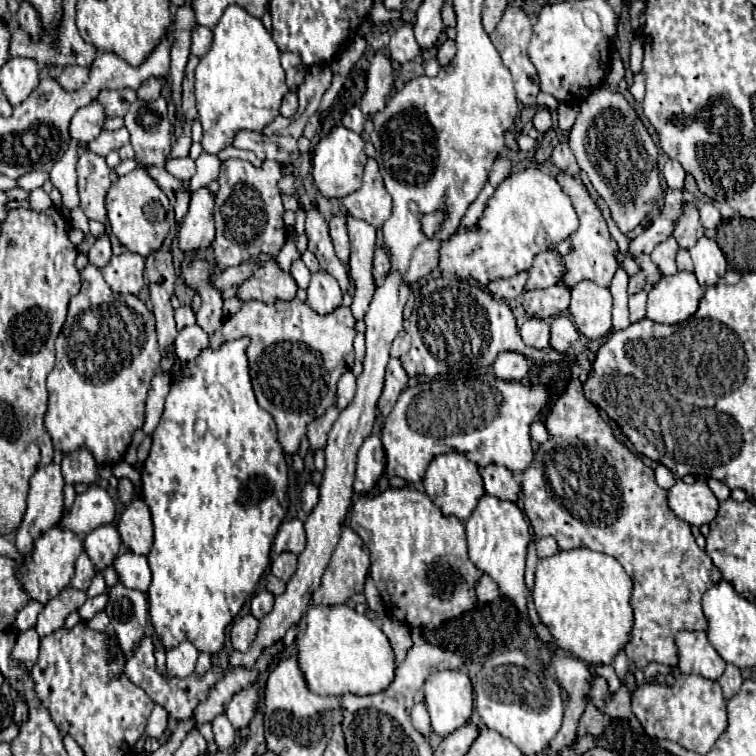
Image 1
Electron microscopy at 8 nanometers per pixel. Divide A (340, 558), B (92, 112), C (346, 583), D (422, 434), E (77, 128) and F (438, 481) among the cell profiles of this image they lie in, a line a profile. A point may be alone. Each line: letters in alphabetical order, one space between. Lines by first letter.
A C
B E
D
F

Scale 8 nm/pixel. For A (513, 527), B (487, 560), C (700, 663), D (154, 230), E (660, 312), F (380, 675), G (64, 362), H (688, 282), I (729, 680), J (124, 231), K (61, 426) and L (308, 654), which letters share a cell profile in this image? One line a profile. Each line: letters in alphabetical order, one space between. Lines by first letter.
A B
C
D J
E H
F L
G K
I

